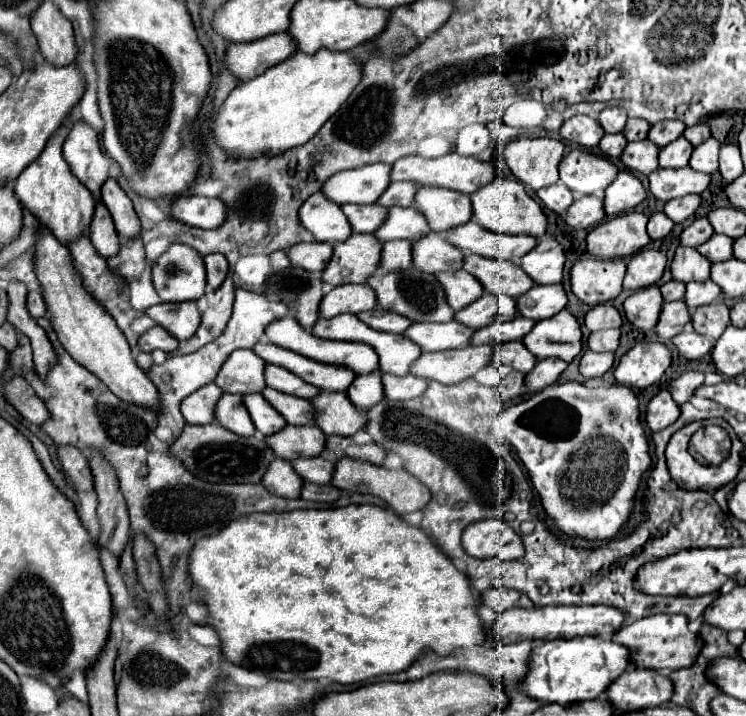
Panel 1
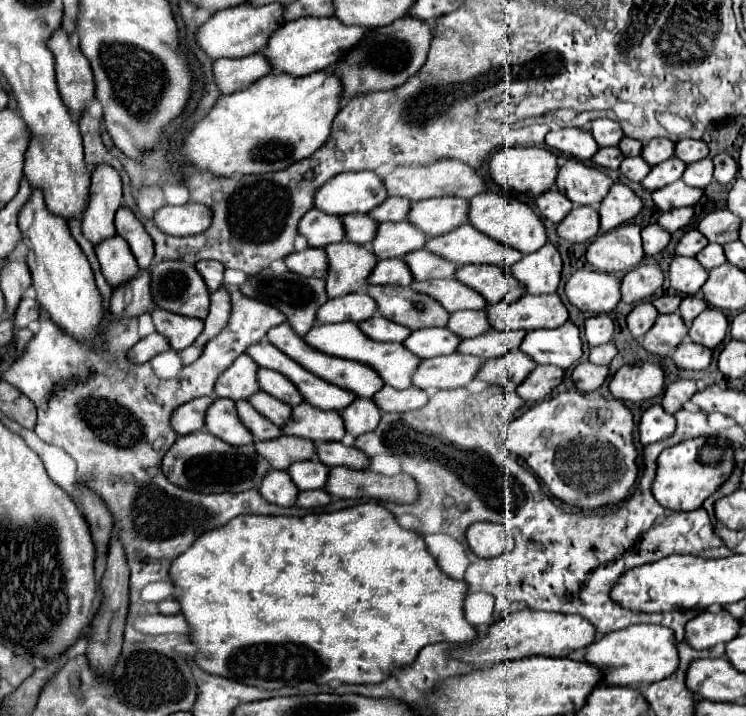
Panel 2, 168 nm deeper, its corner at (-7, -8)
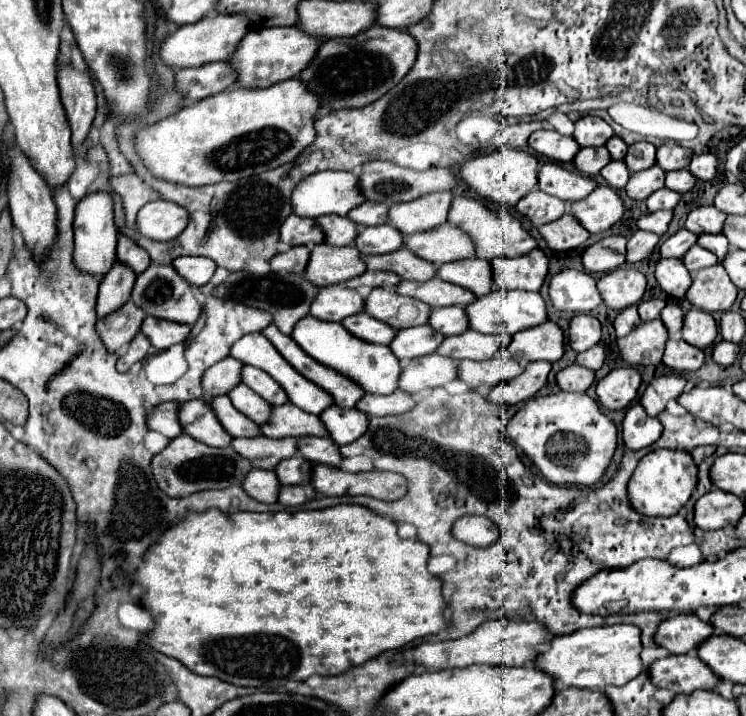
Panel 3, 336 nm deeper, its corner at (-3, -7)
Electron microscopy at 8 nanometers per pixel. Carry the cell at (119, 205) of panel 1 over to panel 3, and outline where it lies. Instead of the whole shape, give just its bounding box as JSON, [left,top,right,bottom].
[118,233,150,275]

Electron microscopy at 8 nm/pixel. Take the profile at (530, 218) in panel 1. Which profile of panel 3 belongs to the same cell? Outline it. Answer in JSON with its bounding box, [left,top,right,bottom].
[448,195,538,259]

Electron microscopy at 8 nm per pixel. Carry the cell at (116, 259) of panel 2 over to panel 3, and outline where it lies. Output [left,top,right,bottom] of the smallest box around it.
[98,261,136,317]

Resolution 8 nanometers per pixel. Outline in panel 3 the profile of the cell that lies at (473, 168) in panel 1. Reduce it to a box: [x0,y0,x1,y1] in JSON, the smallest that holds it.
[360,161,458,205]

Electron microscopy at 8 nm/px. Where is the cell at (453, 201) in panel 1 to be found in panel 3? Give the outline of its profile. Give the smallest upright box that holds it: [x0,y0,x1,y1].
[390,191,454,235]

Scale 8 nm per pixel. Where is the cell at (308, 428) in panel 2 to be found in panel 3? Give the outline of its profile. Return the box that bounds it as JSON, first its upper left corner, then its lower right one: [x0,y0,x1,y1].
[260,403,328,439]

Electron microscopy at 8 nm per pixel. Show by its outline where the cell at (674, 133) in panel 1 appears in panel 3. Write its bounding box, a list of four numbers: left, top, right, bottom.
[626,141,656,171]

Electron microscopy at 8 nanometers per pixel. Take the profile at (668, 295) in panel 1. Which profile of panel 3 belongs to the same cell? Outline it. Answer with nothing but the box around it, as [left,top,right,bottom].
[638,299,668,321]

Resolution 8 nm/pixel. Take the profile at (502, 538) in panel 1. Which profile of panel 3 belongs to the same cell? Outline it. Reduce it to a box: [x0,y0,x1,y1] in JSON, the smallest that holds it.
[452,517,498,547]

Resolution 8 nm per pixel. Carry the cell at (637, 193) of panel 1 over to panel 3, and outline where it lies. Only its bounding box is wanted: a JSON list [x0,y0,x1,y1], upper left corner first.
[572,185,624,233]

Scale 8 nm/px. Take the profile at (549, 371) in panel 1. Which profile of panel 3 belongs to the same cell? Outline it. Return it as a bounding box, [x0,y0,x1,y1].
[490,361,552,405]

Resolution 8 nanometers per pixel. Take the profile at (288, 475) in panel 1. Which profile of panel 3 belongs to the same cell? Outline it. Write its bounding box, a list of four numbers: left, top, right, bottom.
[242,469,280,503]

